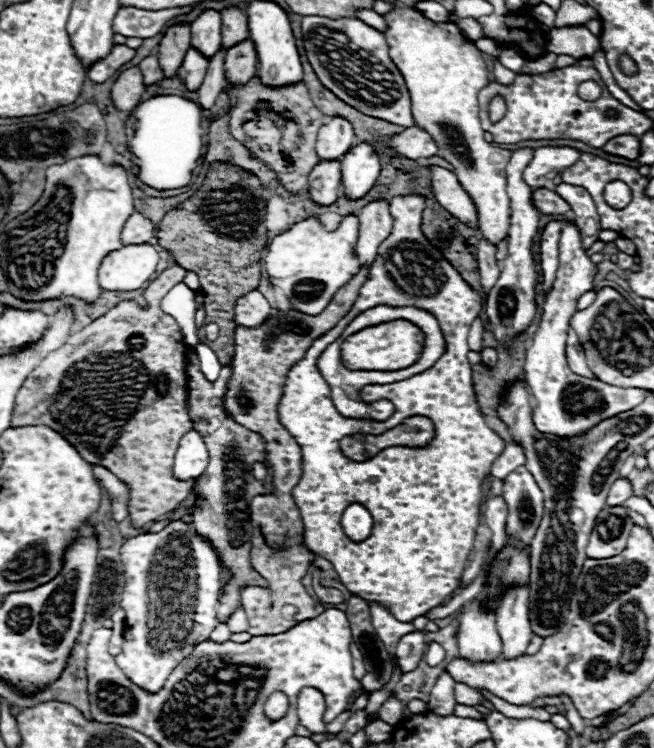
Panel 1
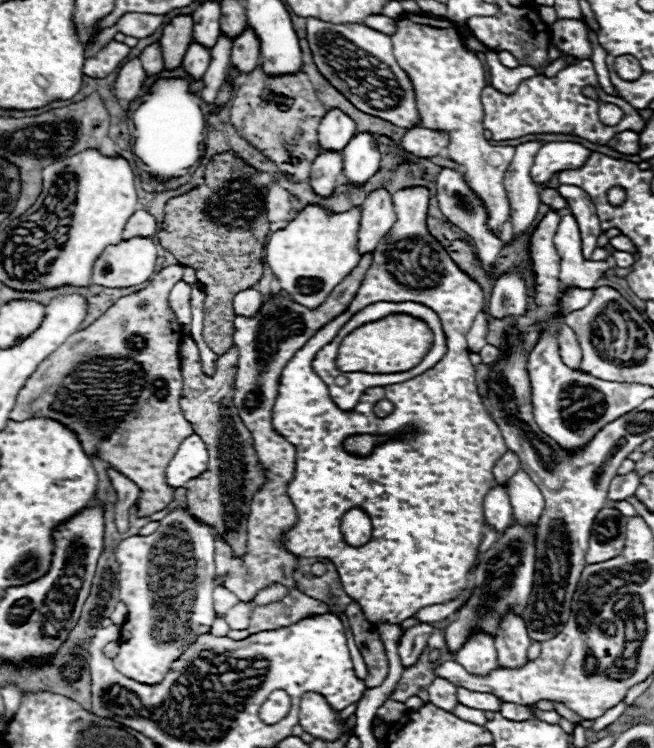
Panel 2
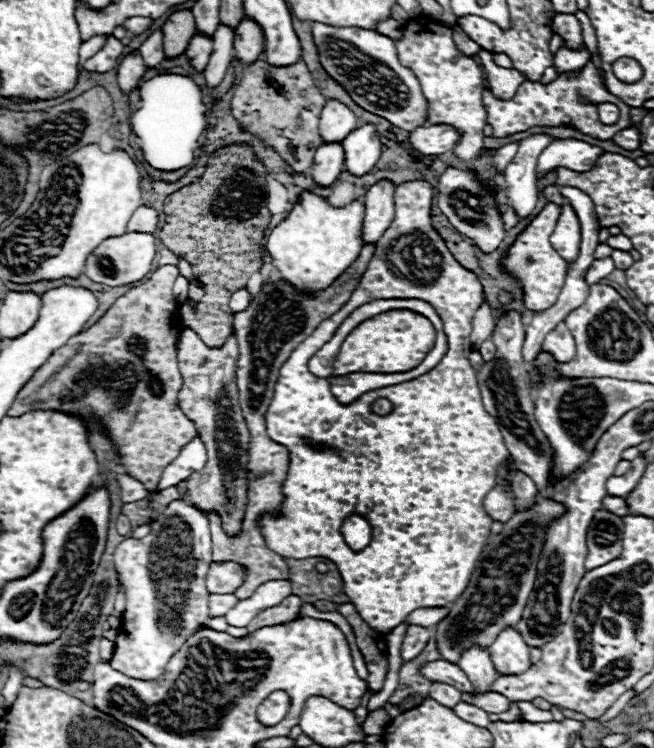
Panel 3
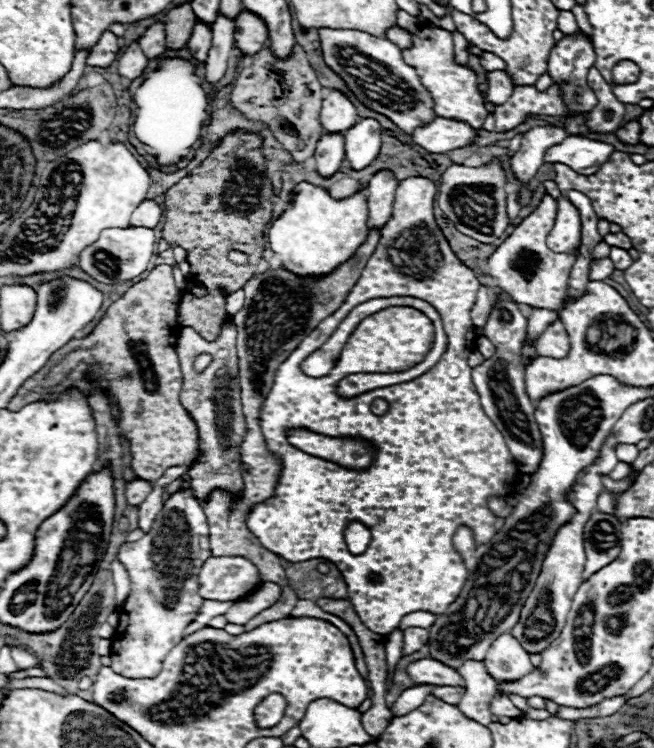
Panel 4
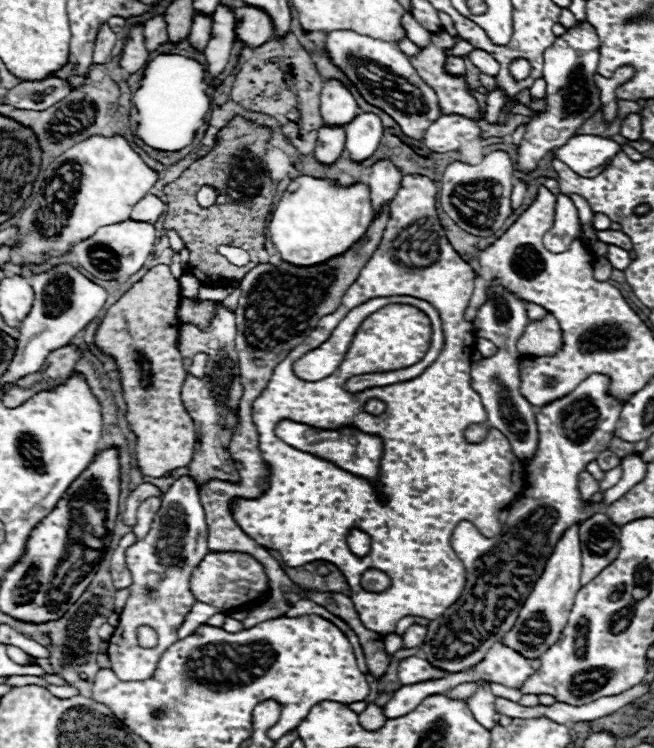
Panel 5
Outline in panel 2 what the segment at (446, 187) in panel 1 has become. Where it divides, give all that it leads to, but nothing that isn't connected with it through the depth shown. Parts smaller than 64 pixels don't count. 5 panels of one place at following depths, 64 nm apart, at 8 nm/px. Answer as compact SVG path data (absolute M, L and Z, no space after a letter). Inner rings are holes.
M444 168L444 170L436 176L436 198L438 198L438 204L440 204L442 214L444 214L454 226L458 226L460 230L464 230L464 232L474 240L476 254L478 254L482 266L488 268L490 264L494 264L496 254L502 250L500 232L492 232L492 230L488 228L488 210L486 210L484 202L472 192L472 188L470 188L468 182L464 180L464 176L462 176L460 172L456 172L456 170Z

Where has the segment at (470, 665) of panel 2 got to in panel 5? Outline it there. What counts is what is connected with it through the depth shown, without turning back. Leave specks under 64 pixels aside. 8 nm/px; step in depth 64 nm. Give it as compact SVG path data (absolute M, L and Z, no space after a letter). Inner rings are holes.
M484 682L480 686L480 690L468 698L468 706L470 706L470 712L472 716L476 718L476 722L480 722L486 730L492 730L492 726L496 726L496 708L494 708L494 700L496 696L490 692L488 684Z

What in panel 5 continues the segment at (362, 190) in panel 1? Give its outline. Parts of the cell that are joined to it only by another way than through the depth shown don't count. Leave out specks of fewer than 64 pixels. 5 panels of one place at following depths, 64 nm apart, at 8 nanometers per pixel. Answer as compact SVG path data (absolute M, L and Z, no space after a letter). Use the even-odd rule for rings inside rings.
M358 112L346 126L346 150L354 162L372 156L382 138L382 120L370 112Z

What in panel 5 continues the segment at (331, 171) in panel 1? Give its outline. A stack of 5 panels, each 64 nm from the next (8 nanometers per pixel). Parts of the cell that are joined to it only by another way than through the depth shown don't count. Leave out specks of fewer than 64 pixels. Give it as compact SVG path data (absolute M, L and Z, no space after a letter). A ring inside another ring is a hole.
M324 124L320 134L318 134L318 140L316 140L314 156L322 164L332 164L340 156L340 152L344 150L344 140L346 140L344 126L328 126L328 124Z

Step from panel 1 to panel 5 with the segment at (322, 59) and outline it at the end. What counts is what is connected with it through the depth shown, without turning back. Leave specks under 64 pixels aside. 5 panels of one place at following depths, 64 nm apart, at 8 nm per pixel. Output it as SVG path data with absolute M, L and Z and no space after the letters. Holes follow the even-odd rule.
M336 30L328 32L326 48L332 62L350 78L362 98L392 116L406 136L422 140L424 130L442 116L436 92L418 76L410 58L396 44L368 38L352 30Z

